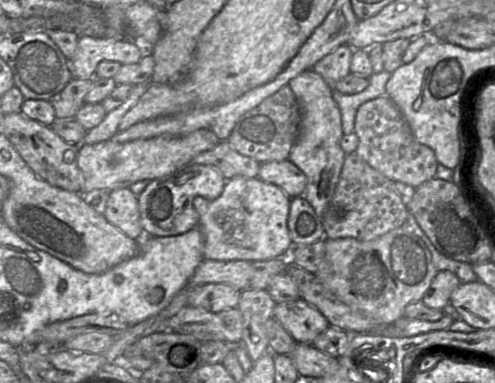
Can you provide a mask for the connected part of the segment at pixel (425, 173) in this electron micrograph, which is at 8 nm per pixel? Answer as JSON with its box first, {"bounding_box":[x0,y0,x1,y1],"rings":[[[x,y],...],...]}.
{"bounding_box":[354,96,439,188],"rings":[[[388,96],[367,101],[358,108],[354,133],[359,139],[355,153],[394,183],[402,182],[417,188],[435,178],[439,163],[434,151],[416,140],[402,112]]]}

